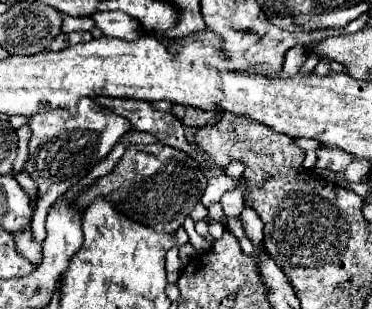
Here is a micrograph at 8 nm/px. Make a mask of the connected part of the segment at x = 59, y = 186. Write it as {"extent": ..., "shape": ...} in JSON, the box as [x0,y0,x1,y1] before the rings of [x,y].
{"extent":[25,98,131,244],"shape":[[[95,98],[79,100],[75,114],[67,108],[57,108],[53,112],[43,112],[37,116],[31,116],[29,128],[33,132],[29,142],[29,160],[25,162],[27,172],[37,184],[39,190],[39,206],[33,214],[33,238],[37,238],[39,244],[45,240],[45,218],[49,206],[61,196],[65,190],[69,190],[77,180],[81,180],[101,158],[107,156],[107,152],[121,140],[129,130],[131,124],[127,118],[115,114],[113,110],[101,106]]]}

